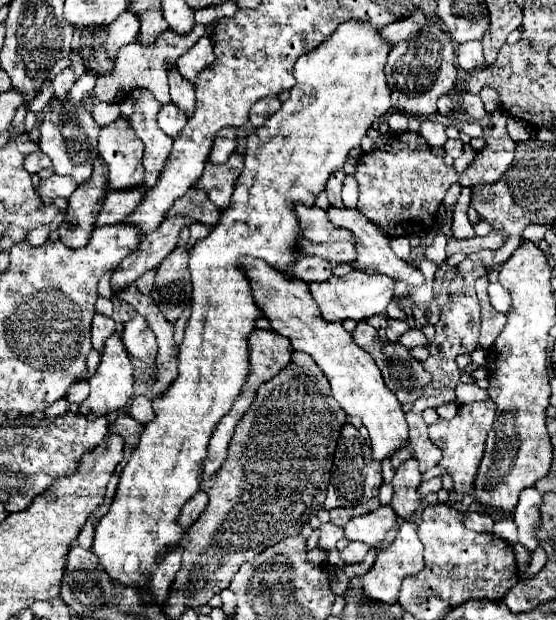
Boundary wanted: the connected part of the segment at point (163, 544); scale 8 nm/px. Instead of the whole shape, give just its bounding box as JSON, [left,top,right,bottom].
[93,20,391,604]

